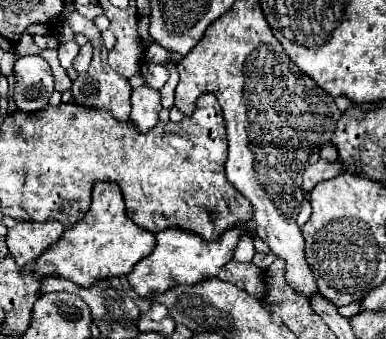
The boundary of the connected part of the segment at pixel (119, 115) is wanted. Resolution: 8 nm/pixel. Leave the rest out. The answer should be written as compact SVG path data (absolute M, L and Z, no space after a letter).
M100 42L94 48L88 72L72 82L72 102L84 108L108 110L116 120L128 120L132 88L126 78L108 66L108 50L104 44Z

